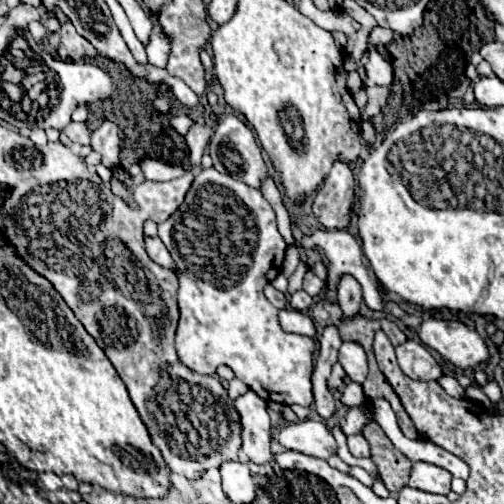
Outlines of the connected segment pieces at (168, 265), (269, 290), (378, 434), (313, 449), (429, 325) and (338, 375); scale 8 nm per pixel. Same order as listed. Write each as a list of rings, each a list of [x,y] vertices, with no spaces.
[[[145,237],[145,249],[147,249],[147,255],[161,267],[165,269],[171,269],[171,271],[177,271],[177,265],[173,263],[173,257],[169,255],[167,247],[161,243],[159,237]]]
[[[271,283],[265,287],[265,297],[277,307],[277,309],[283,309],[285,305],[287,305],[287,299],[285,299],[285,295],[283,293],[279,293]]]
[[[365,425],[361,433],[371,445],[371,459],[379,469],[379,477],[383,479],[389,493],[397,495],[409,483],[411,461],[393,447],[379,425]]]
[[[299,421],[299,423],[287,423],[279,435],[277,441],[291,451],[299,451],[303,455],[327,459],[335,453],[335,439],[329,431],[329,427],[321,421]]]
[[[427,319],[419,327],[419,339],[429,349],[437,351],[447,363],[459,369],[469,369],[479,365],[489,357],[485,341],[459,321]]]
[[[335,363],[333,365],[333,371],[331,371],[331,377],[327,379],[327,385],[333,389],[343,389],[343,385],[345,385],[345,371],[343,371],[343,367],[339,365],[339,363]]]

